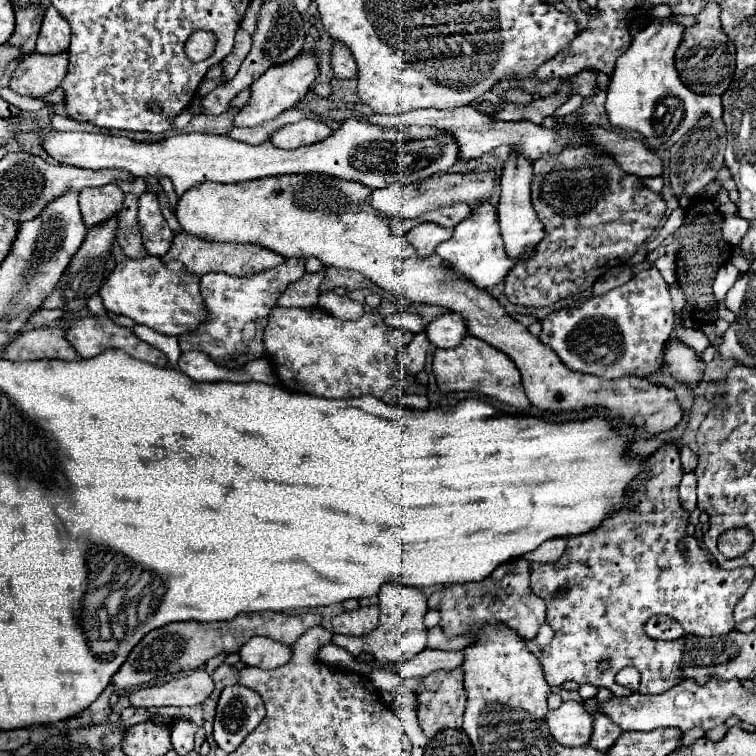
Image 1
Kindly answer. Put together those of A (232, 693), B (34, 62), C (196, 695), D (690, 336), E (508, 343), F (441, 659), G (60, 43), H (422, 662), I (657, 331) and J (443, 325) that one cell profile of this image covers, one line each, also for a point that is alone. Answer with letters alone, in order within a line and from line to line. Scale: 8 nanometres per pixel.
A
B
C
D
E
F H
G
I
J

